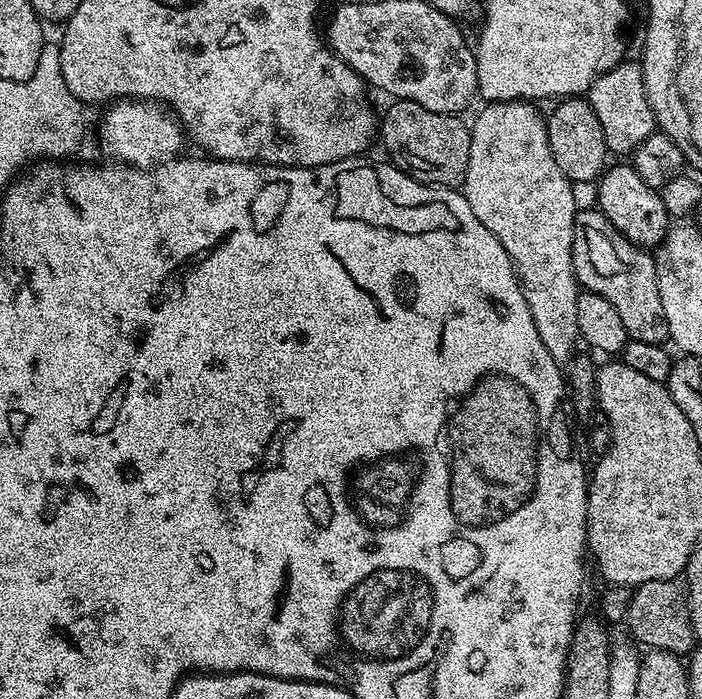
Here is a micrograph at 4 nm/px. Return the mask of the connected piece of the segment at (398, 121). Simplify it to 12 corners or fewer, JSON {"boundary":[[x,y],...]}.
{"boundary":[[393,99],[378,120],[387,159],[459,189],[470,166],[459,115]]}

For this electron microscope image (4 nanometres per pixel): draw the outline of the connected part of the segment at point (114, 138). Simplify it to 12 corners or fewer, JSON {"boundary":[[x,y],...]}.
{"boundary":[[118,100],[100,120],[109,161],[149,169],[185,151],[159,103]]}

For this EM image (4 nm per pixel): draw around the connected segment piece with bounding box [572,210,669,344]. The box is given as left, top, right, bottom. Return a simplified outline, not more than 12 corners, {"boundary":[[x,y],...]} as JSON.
{"boundary":[[577,211],[577,285],[631,339],[669,339],[653,253]]}

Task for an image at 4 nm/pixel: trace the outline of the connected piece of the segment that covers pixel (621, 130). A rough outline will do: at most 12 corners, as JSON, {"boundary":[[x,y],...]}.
{"boundary":[[621,62],[586,93],[609,153],[657,131],[644,70]]}

